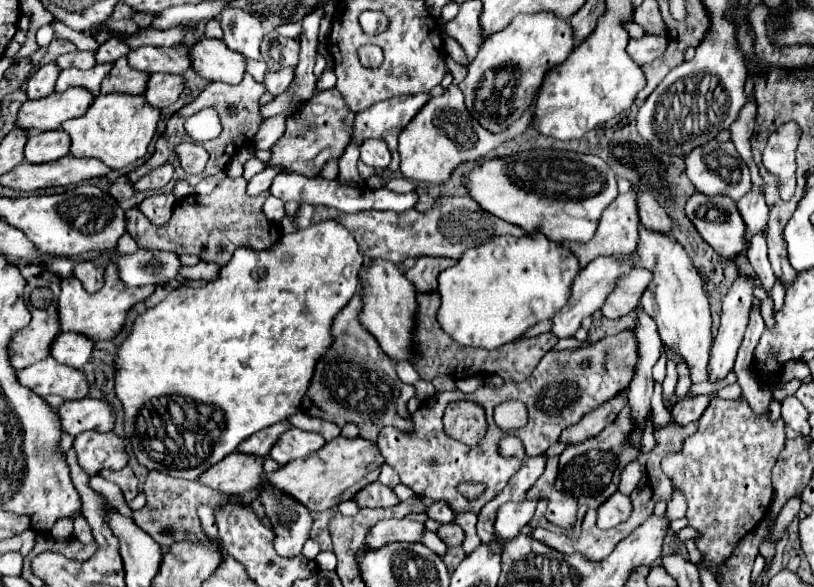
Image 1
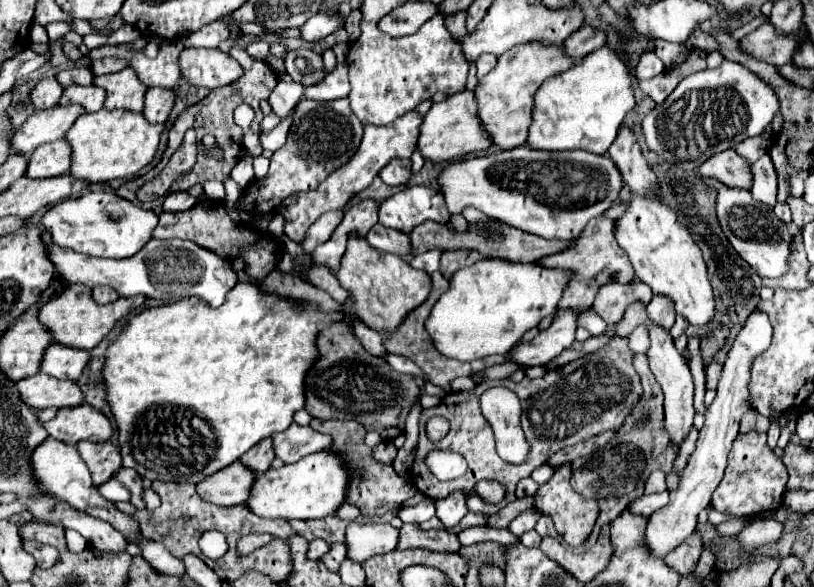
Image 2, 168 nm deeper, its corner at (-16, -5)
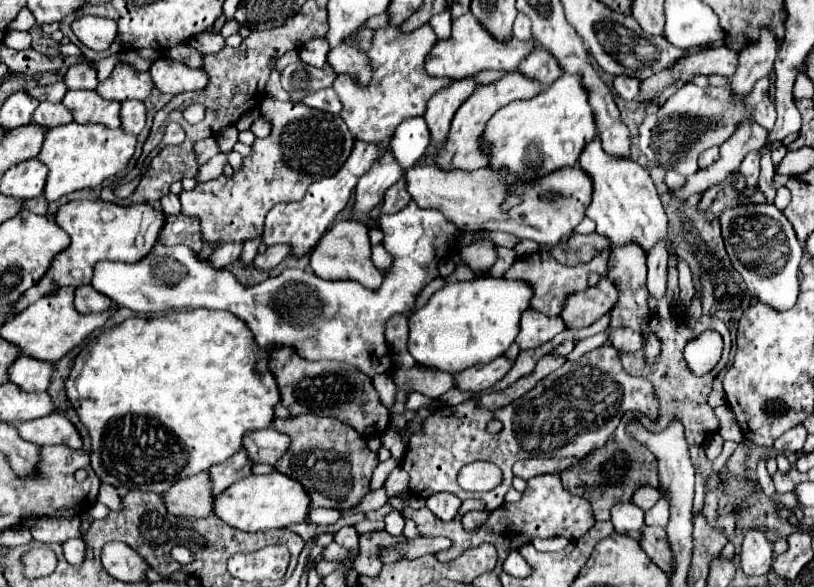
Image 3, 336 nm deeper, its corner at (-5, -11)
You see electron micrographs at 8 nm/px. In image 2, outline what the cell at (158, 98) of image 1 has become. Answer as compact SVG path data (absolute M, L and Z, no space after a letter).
M164 87L146 89L144 111L142 111L146 121L150 121L150 123L164 123L168 119L170 111L172 111L174 97L176 95L174 95L172 89L164 89Z

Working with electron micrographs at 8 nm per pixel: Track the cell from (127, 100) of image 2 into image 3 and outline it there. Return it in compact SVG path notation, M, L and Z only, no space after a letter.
M95 89L91 91L67 91L63 103L73 111L77 123L101 123L111 129L121 127L121 103L103 99Z

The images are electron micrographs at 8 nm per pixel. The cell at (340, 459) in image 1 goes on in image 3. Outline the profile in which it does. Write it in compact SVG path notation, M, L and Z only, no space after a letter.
M273 469L273 473L269 475L249 475L233 483L229 491L223 491L215 497L215 515L231 527L251 533L303 523L309 515L309 509L309 495L305 487L277 469Z

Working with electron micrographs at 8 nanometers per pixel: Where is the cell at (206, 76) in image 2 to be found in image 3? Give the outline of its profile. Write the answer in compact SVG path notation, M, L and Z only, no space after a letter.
M169 57L155 61L149 71L155 81L155 87L161 93L169 93L169 95L179 95L185 91L203 91L209 83L209 77L203 67L193 69Z

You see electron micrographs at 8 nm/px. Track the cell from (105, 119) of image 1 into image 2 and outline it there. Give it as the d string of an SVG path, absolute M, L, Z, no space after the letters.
M100 109L96 113L80 115L64 137L72 149L72 165L68 173L86 183L130 177L152 161L162 131L164 125L152 125L142 113L122 109Z

